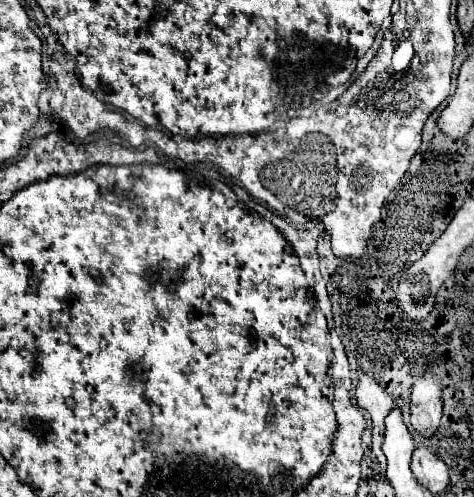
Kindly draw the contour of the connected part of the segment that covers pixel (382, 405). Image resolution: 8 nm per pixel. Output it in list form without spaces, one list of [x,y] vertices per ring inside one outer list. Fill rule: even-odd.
[[[363,376],[359,380],[359,386],[355,388],[355,398],[357,404],[369,412],[371,416],[371,424],[373,424],[373,454],[379,460],[381,466],[381,474],[385,478],[385,456],[381,452],[381,444],[383,444],[383,434],[385,434],[385,416],[393,410],[395,402],[391,398],[391,394],[387,394],[379,382],[371,376]]]

